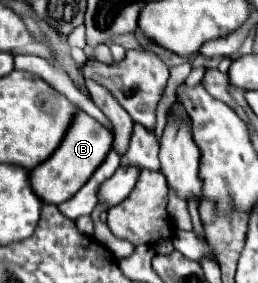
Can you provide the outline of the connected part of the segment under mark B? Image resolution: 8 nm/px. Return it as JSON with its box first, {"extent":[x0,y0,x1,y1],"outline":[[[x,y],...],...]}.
{"extent":[29,112,113,204],"outline":[[[77,112],[59,150],[53,152],[51,158],[47,158],[43,164],[33,168],[29,180],[33,180],[33,188],[37,188],[37,192],[41,192],[41,196],[45,196],[45,202],[61,204],[67,198],[71,198],[91,178],[91,174],[101,166],[101,162],[109,154],[111,146],[113,146],[111,130],[107,126],[99,124],[97,120],[93,120],[89,114]]]}

